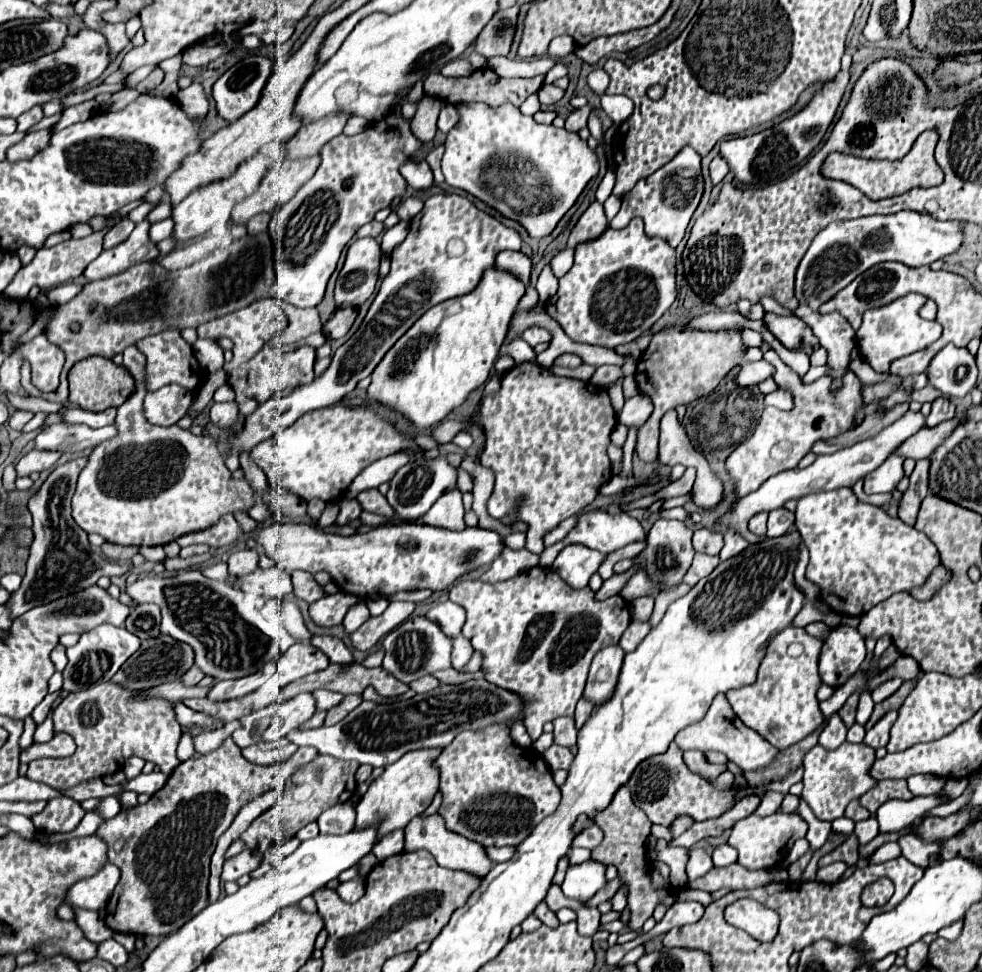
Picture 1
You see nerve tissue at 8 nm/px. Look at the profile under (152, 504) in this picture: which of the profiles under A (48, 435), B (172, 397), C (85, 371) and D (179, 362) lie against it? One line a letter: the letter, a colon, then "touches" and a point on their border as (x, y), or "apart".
A: touches (107, 439)
B: touches (147, 420)
C: touches (134, 384)
D: touches (144, 366)

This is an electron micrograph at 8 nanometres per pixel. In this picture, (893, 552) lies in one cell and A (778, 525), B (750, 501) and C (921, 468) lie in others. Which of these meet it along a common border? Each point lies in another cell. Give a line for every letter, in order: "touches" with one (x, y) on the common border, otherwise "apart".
A: touches (794, 520)
B: touches (824, 491)
C: touches (904, 522)

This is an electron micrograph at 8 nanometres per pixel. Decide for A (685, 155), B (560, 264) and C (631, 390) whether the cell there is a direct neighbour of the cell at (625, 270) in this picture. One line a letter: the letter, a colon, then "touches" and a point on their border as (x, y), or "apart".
A: touches (645, 231)
B: touches (571, 266)
C: apart

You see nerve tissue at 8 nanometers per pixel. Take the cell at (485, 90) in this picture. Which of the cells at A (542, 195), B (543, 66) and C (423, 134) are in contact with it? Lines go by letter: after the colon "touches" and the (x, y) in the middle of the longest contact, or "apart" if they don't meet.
A: touches (487, 104)
B: touches (513, 77)
C: touches (433, 98)

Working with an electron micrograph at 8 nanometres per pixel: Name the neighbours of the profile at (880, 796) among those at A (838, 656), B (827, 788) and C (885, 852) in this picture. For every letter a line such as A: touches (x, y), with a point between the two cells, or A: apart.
A: apart
B: touches (867, 790)
C: apart

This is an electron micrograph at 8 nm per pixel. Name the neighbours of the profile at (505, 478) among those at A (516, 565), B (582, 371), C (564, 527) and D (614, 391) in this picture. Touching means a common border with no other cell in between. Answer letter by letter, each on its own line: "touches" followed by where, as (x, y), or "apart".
A: touches (531, 552)
B: touches (567, 377)
C: touches (555, 527)
D: touches (611, 404)

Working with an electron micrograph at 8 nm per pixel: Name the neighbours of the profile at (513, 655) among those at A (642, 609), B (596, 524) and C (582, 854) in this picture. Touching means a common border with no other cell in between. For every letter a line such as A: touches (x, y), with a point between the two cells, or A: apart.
A: touches (630, 614)
B: touches (544, 566)
C: apart

